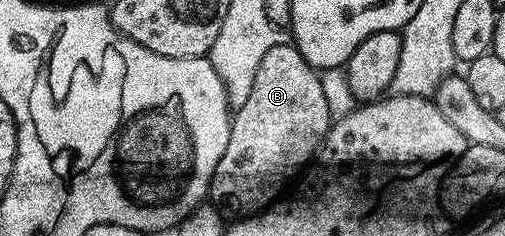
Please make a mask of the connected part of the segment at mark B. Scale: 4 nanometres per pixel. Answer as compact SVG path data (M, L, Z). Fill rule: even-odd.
M279 41L268 49L260 61L247 102L235 110L231 118L228 146L210 181L211 200L223 210L230 209L239 213L252 213L265 208L281 194L280 189L297 167L303 164L304 167L311 160L331 124L332 114L319 72L311 68L292 43Z

